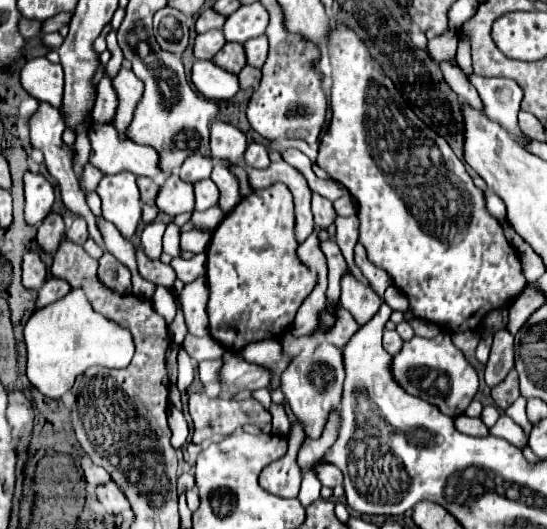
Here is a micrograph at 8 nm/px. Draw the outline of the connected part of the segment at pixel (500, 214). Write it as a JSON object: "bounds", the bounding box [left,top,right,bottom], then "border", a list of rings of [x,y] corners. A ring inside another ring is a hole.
{"bounds":[485,190,505,222],"border":[[[487,190],[485,192],[485,204],[487,204],[487,210],[501,222],[501,220],[505,220],[505,206],[503,206],[503,200],[497,196],[497,194],[493,194],[491,190]]]}

